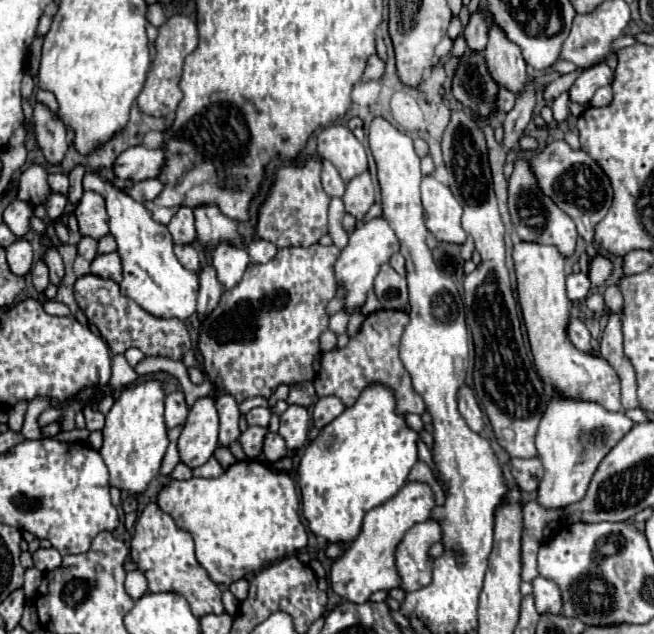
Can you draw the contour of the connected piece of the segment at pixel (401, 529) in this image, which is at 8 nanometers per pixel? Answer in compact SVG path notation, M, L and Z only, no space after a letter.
M406 482L404 488L394 498L370 510L364 516L364 524L358 538L342 552L342 558L336 558L332 564L332 570L330 570L332 590L340 598L346 598L348 602L362 604L376 590L398 588L400 580L394 566L396 546L408 528L412 528L418 522L426 522L430 518L432 508L434 508L434 494L430 486L422 482Z

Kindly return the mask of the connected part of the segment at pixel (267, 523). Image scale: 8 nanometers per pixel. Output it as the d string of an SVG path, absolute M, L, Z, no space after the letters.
M256 460L232 466L216 480L172 480L158 494L158 506L174 518L178 528L190 532L200 566L218 586L230 586L240 578L252 576L258 570L296 554L308 542L308 534L298 516L300 502L292 478Z

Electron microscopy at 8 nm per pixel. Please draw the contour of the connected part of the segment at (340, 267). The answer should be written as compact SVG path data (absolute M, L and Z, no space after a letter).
M380 216L374 218L362 226L358 226L352 234L350 234L350 242L346 244L346 248L340 252L336 264L334 264L334 276L336 276L336 286L342 286L346 290L344 296L344 310L348 314L360 312L360 308L366 302L368 292L372 290L372 282L380 270L382 264L386 264L390 260L390 256L394 252L398 252L400 242L394 236L394 230L390 228L390 224Z

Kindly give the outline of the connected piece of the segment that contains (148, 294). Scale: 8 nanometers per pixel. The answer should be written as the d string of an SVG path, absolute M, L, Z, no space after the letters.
M86 172L84 174L84 190L94 190L98 192L104 200L106 200L106 210L110 216L110 234L114 236L116 244L118 244L118 254L122 260L122 276L124 280L120 282L120 290L124 296L132 298L140 308L144 308L148 314L156 316L156 318L178 318L178 320L186 320L188 316L192 316L196 312L196 296L198 296L198 276L190 270L186 270L174 256L172 250L172 236L168 232L168 228L164 224L158 224L152 220L150 210L132 200L130 196L126 196L124 192L120 192L118 188L114 188L110 182L104 182L98 174L94 172Z

